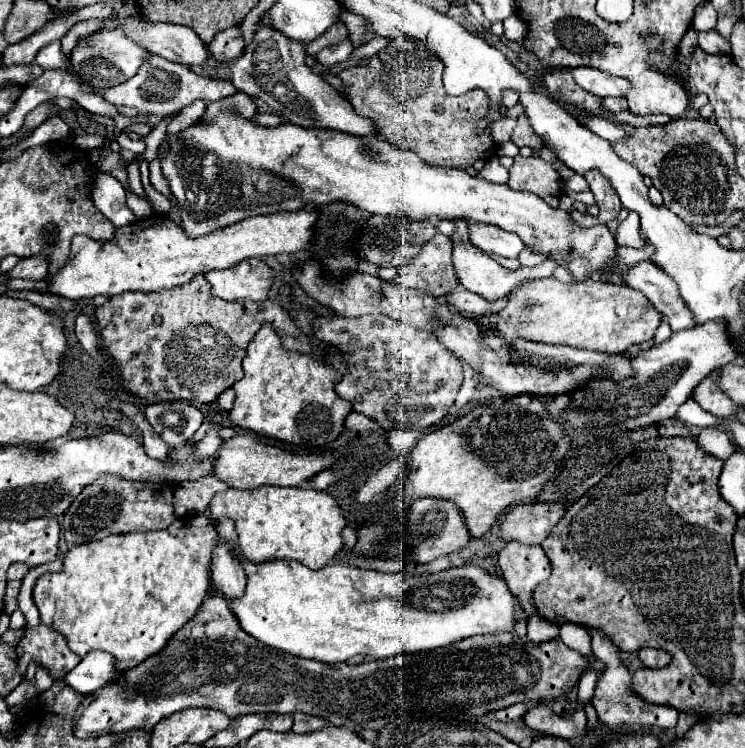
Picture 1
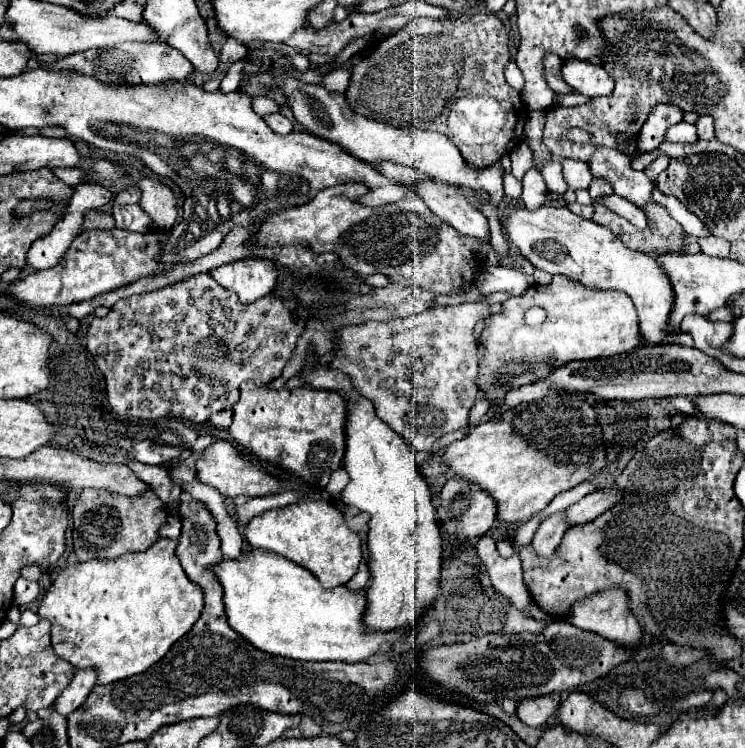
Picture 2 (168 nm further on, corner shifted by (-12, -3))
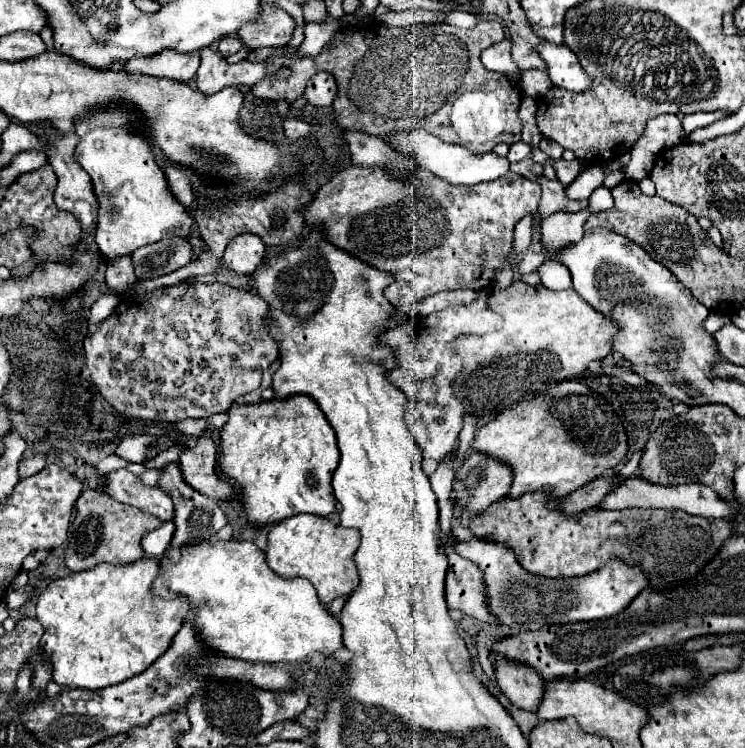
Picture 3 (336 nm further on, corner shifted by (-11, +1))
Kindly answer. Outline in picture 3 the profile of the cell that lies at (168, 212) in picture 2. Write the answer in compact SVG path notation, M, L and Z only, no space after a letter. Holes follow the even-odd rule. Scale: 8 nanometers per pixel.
M165 166L163 168L165 176L167 176L167 184L169 184L169 192L183 204L183 206L191 206L193 202L193 192L189 186L189 180L183 176L183 172L179 172L175 166Z

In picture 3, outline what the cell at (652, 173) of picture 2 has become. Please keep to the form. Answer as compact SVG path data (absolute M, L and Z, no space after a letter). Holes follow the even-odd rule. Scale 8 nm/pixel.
M717 110L717 112L697 112L697 114L689 114L682 120L682 127L685 134L690 134L691 130L695 128L703 128L703 126L709 126L721 118L725 118L727 112L723 110Z

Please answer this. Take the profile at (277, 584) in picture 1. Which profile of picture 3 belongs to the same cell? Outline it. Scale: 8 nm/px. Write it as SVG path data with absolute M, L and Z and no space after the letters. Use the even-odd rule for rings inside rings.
M211 540L205 544L183 546L181 550L171 548L169 558L161 562L161 574L153 584L153 592L163 598L185 594L193 604L197 604L199 614L193 624L197 626L199 636L209 648L231 658L283 664L305 662L315 652L321 658L327 658L335 650L343 648L343 626L339 618L329 612L327 604L319 600L315 586L307 578L283 578L277 572L273 572L267 566L265 554L253 542Z

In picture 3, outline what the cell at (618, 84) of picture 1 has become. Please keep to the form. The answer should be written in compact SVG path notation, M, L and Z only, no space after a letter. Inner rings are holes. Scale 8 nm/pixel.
M543 42L543 46L539 46L539 54L549 66L547 72L553 86L569 92L583 92L593 86L593 78L583 70L579 58L565 44L551 46L551 42Z

